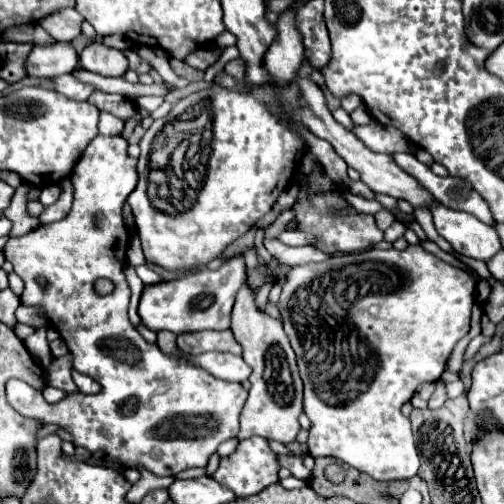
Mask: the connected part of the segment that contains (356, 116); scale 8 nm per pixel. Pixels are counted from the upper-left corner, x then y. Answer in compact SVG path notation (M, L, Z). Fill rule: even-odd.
M360 105L358 109L354 109L354 111L350 113L350 117L352 117L352 121L354 121L356 125L368 125L368 123L372 121L372 115L368 113L368 109L366 109L364 105Z

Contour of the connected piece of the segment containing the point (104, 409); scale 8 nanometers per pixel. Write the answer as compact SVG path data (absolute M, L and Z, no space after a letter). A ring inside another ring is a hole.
M98 135L72 171L70 181L74 185L74 201L68 217L56 223L40 225L22 237L10 237L4 247L6 259L14 265L14 271L24 281L24 293L20 297L22 305L36 305L46 313L48 323L58 329L60 337L74 355L74 369L98 381L102 391L98 395L68 395L56 405L50 405L40 391L32 389L24 381L12 379L6 385L6 395L8 403L18 413L64 427L68 433L72 433L76 447L86 447L92 453L104 449L108 459L118 459L126 469L140 465L154 475L176 475L190 467L206 467L218 445L238 433L238 419L248 391L240 383L224 383L212 377L208 371L196 369L178 357L164 357L158 345L146 343L128 321L130 287L124 275L128 229L122 219L122 207L138 183L136 163L138 159L128 155L128 141L124 137ZM100 277L114 283L114 291L110 295L96 293L94 283ZM38 279L44 279L44 287L38 283ZM102 427L110 433L108 439L102 435Z

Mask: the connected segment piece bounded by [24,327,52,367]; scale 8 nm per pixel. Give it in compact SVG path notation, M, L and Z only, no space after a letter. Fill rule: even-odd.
M38 327L36 333L32 333L24 345L28 347L28 351L40 361L42 367L48 367L50 361L52 361L52 353L50 353L50 347L48 347L48 341L46 341L46 327Z

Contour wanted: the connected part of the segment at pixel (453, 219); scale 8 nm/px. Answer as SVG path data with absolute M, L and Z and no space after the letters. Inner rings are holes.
M440 201L432 203L430 213L438 235L442 235L454 251L488 261L502 249L498 233L470 213L448 209L446 205L440 205Z

